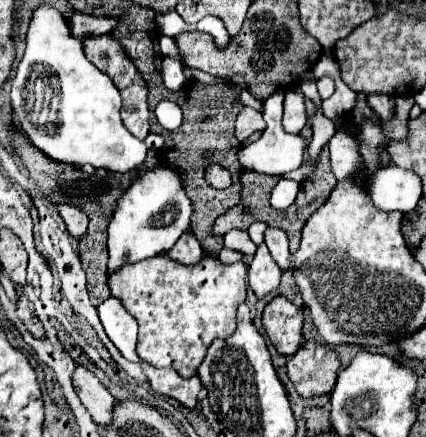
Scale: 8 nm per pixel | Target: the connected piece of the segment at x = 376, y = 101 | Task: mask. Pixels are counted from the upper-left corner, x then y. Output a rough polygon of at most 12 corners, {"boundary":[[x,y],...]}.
{"boundary":[[367,95],[367,103],[381,119],[395,113],[395,97]]}

